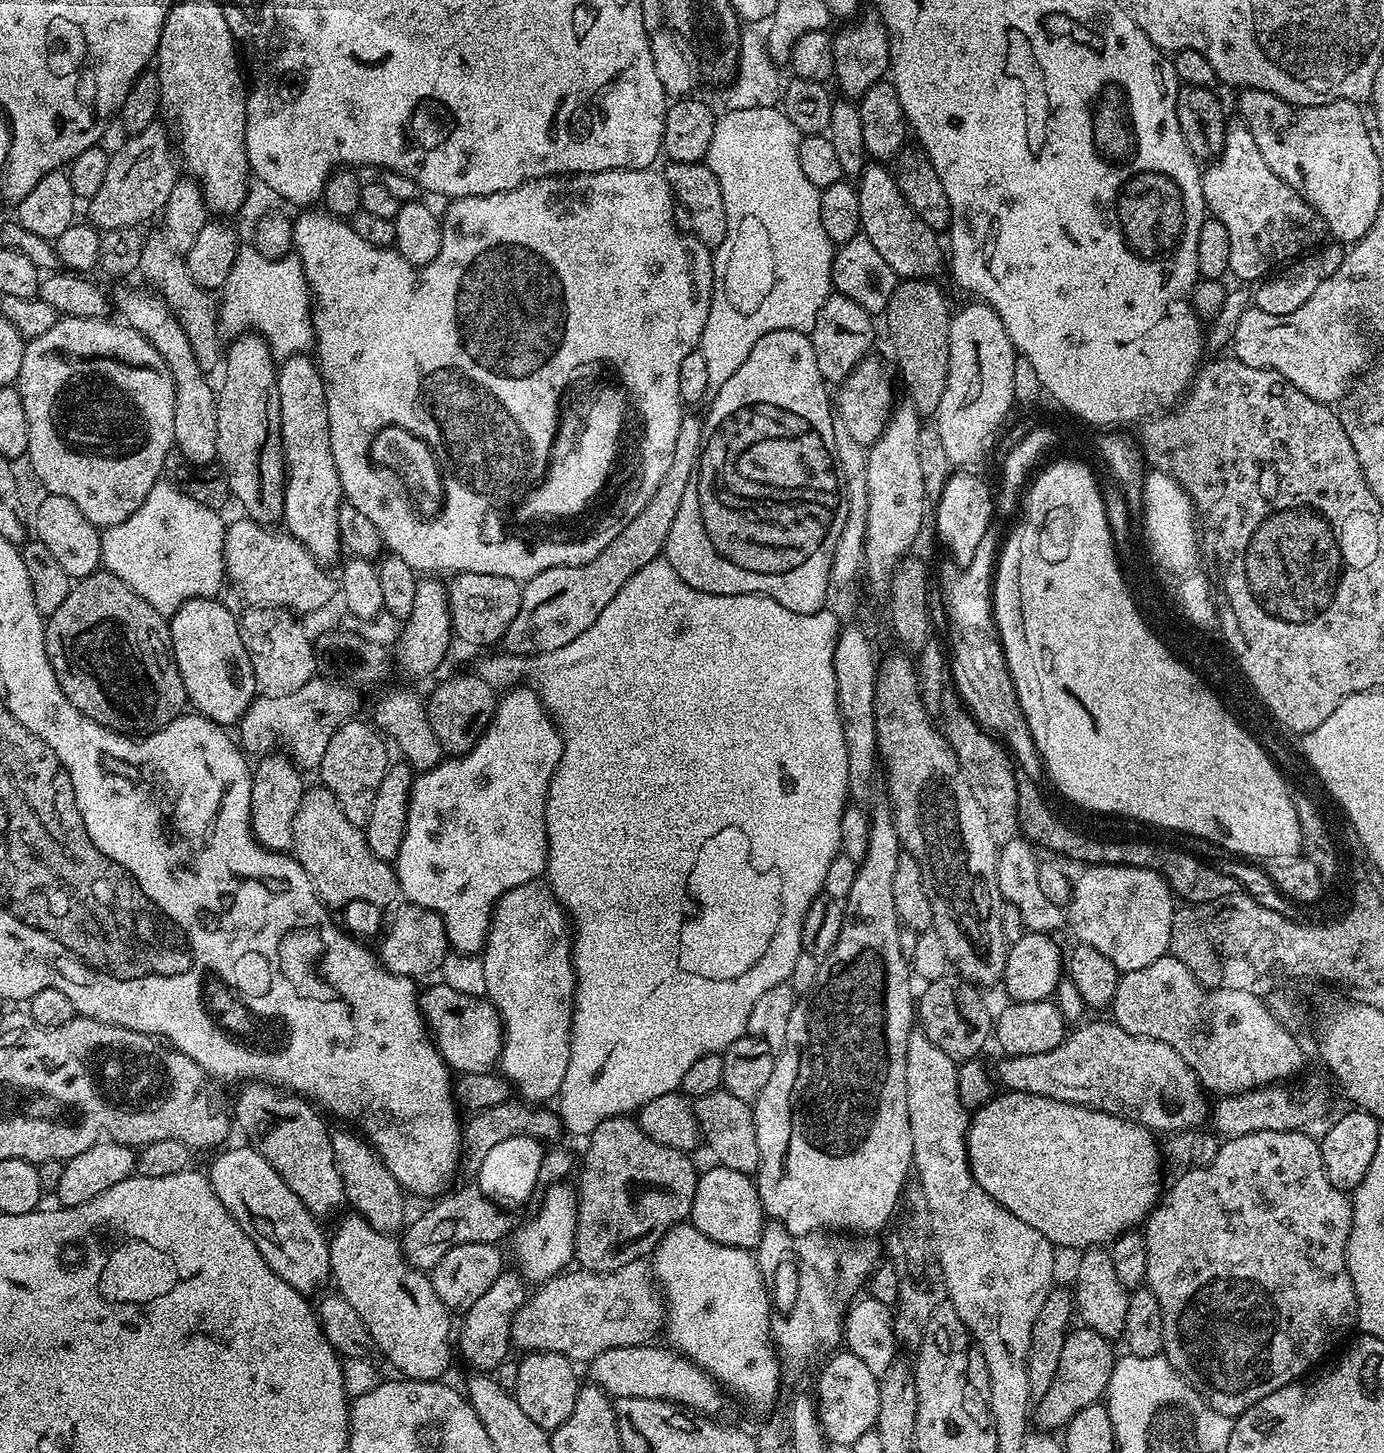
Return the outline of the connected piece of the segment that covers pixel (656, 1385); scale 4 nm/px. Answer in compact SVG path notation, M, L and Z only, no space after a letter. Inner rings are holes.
M649 1342L634 1346L618 1346L614 1350L602 1350L602 1354L595 1356L587 1365L587 1379L612 1398L658 1398L670 1400L696 1414L716 1414L712 1412L718 1411L724 1404L725 1393L720 1385L707 1372L701 1370L694 1361L687 1360L671 1347L655 1348L654 1345L655 1343Z

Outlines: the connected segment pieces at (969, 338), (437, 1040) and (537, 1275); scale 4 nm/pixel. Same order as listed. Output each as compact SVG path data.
M972 302L960 313L951 317L950 330L950 374L946 391L934 423L946 449L946 458L960 470L968 470L992 448L996 431L1004 424L1016 404L1014 398L1014 362L1016 347L1010 342L1002 318L989 304Z
M437 982L425 992L423 989L419 998L420 1011L424 1014L436 1051L453 1073L491 1072L497 1067L504 1045L504 1021L491 1000L456 992L443 982Z
M568 1182L556 1185L544 1196L533 1220L528 1220L516 1232L512 1240L512 1252L516 1255L515 1267L525 1281L543 1282L560 1275L573 1263L576 1251L576 1202L578 1192Z

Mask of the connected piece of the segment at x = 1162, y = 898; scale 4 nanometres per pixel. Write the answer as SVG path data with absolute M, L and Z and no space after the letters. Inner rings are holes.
M1113 864L1091 865L1081 872L1079 878L1073 881L1072 897L1068 903L1068 926L1081 943L1101 951L1121 973L1142 969L1168 952L1176 900L1159 872Z

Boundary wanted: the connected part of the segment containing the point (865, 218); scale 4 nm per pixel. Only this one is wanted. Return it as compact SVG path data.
M869 162L865 164L862 174L858 177L858 202L860 203L860 227L862 235L870 242L874 242L874 250L886 258L886 266L890 266L896 271L897 277L906 280L915 280L917 278L936 278L940 272L940 267L945 267L946 252L940 249L937 233L933 232L918 214L906 202L902 190L898 190L898 182L891 171L888 172L883 163Z

